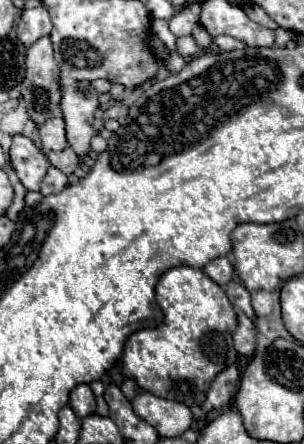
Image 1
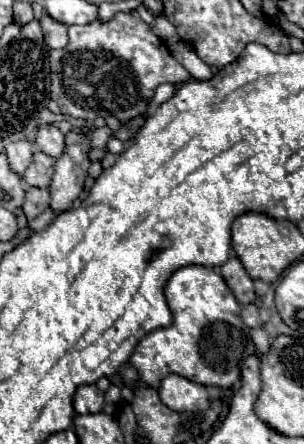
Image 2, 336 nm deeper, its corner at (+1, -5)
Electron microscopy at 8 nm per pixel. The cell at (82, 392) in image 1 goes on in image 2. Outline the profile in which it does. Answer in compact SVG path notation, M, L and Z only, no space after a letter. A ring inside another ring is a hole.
M84 384L74 394L74 410L78 414L100 412L104 406L104 394L94 384Z

